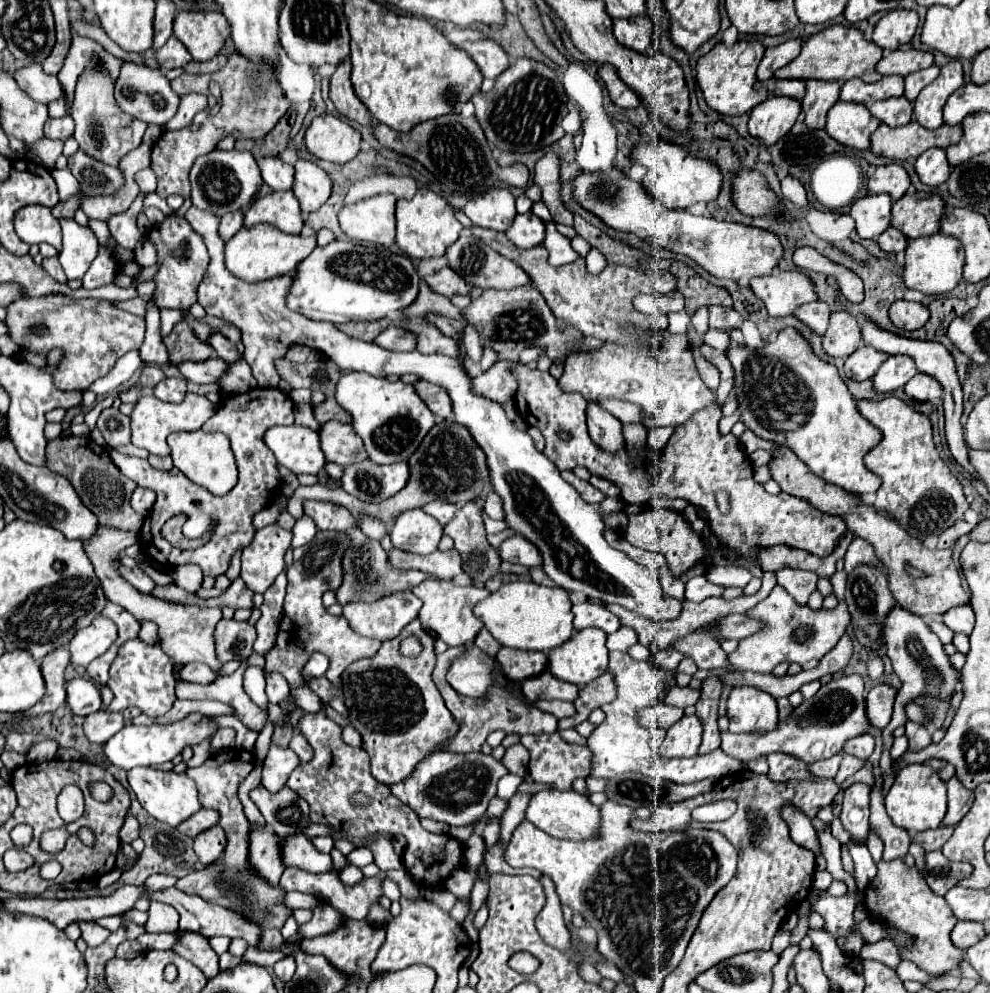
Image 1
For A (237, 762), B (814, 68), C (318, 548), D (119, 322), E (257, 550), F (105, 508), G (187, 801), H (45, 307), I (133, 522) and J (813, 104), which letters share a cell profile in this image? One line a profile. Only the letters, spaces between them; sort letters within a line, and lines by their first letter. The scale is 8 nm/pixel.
A
B
C
D H
E
F I
G
J

